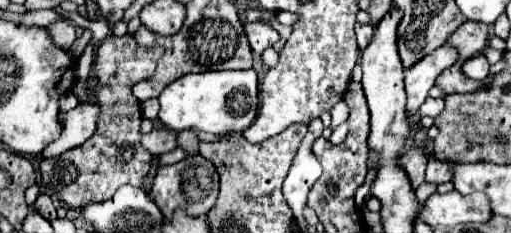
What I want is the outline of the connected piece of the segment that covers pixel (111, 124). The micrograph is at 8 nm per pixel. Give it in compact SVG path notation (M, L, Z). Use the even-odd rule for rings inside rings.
M129 31L121 37L109 35L101 43L97 61L93 63L97 79L93 93L95 101L101 105L97 131L81 147L41 161L43 187L51 197L57 197L71 209L81 209L81 205L103 203L111 199L123 185L133 185L149 193L145 187L145 177L151 169L151 153L147 153L147 149L141 145L141 103L131 93L131 87L155 73L161 55L163 49L159 47L143 49L137 45Z

